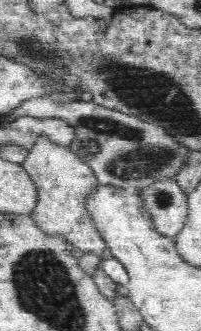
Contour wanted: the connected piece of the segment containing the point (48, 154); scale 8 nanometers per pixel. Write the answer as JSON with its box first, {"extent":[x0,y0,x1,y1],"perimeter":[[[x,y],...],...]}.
{"extent":[22,134,108,258],"perimeter":[[[46,134],[35,141],[22,166],[37,188],[37,201],[30,217],[37,222],[38,228],[51,236],[62,234],[72,247],[84,253],[94,253],[103,258],[108,255],[106,241],[86,210],[87,196],[100,185],[94,170],[77,157],[69,145],[57,145]]]}

